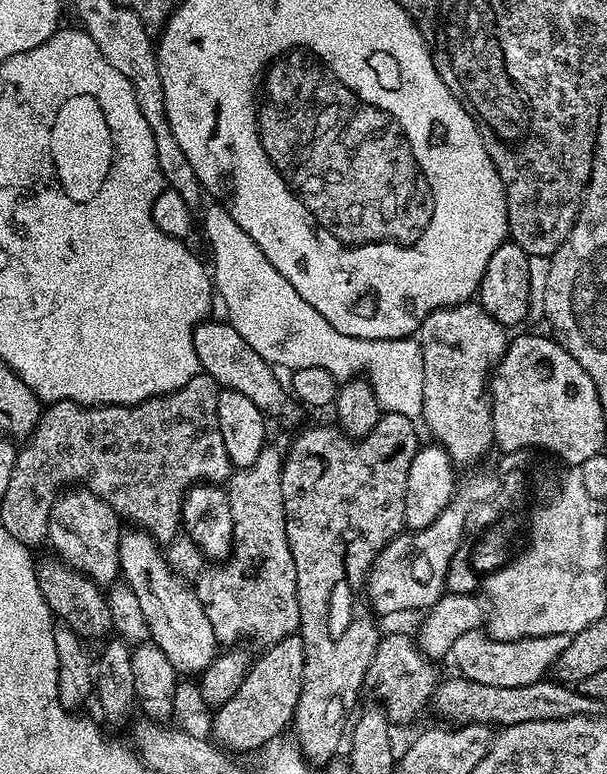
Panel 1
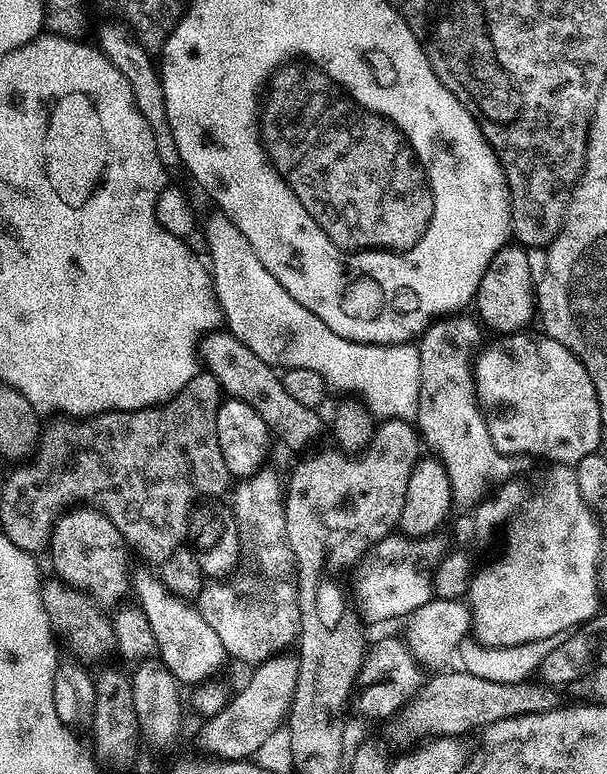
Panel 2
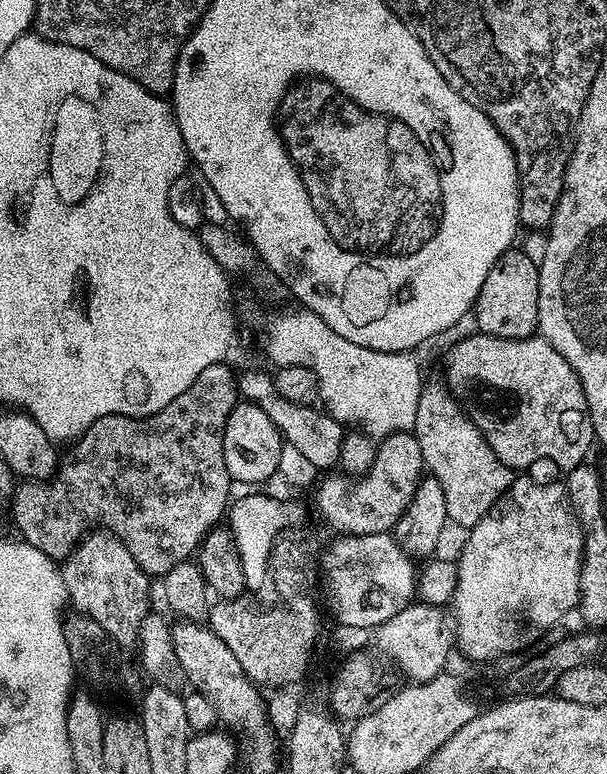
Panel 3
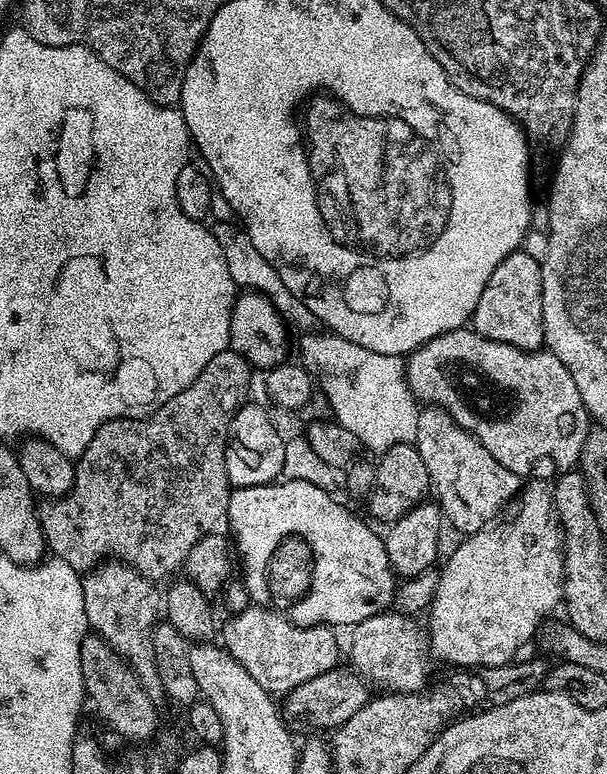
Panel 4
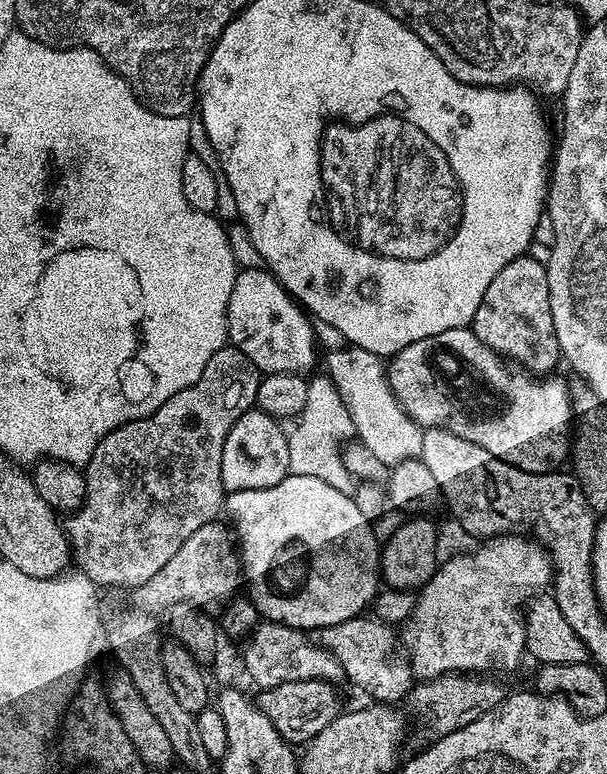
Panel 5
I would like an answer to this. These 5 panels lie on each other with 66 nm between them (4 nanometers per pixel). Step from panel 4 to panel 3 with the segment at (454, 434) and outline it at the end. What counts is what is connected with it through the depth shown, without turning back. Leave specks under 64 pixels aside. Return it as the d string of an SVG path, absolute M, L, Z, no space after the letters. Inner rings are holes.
M432 380L423 385L418 398L418 414L414 414L415 435L422 450L425 469L442 486L446 494L446 514L454 525L461 524L464 530L472 528L491 513L495 498L503 497L514 479L513 469L507 468L490 450L484 435L474 422L464 415L455 396L443 383Z

